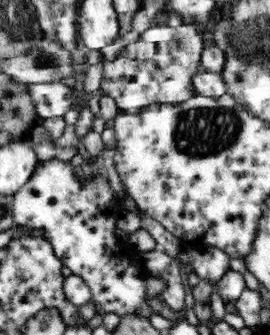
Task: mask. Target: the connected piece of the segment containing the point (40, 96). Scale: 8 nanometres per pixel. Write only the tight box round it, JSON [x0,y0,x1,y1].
[28,83,72,121]

